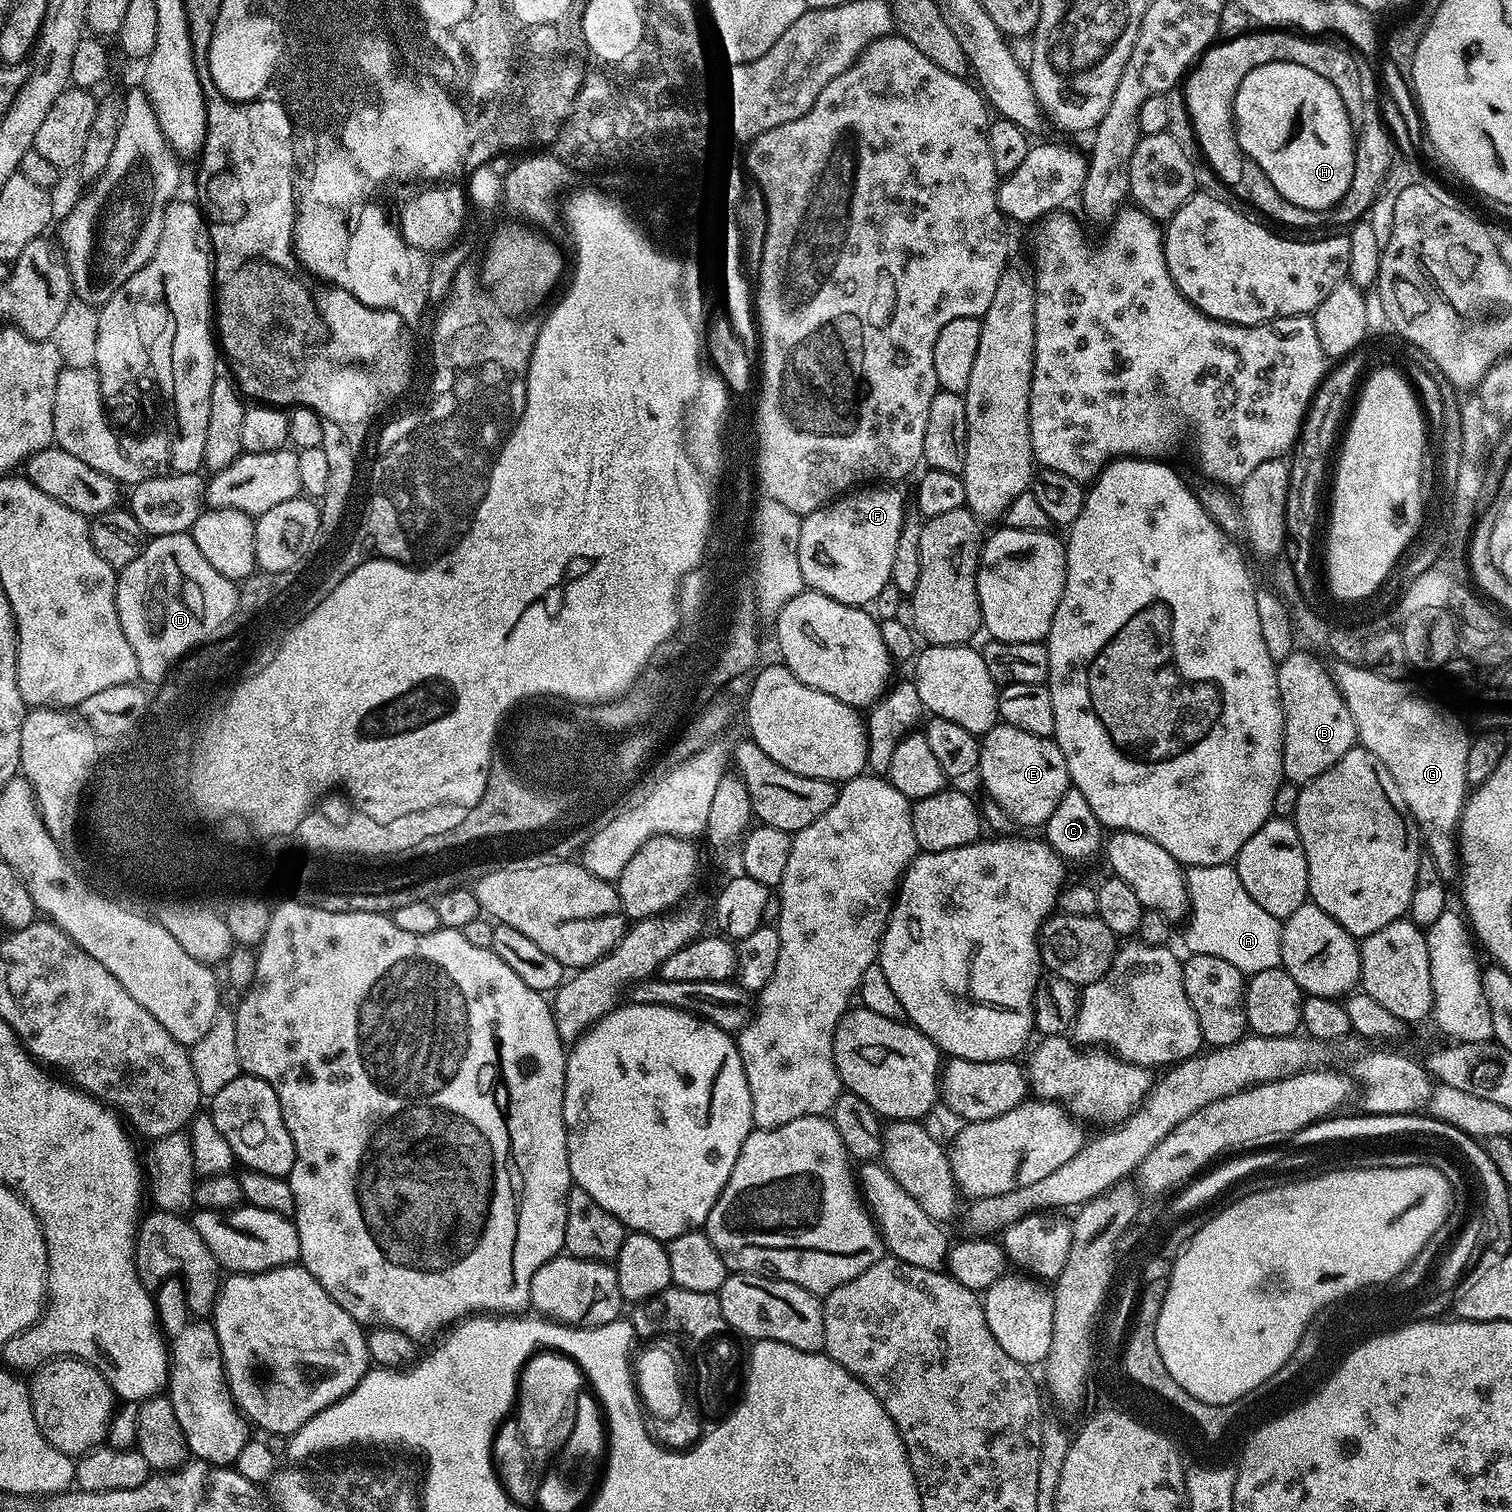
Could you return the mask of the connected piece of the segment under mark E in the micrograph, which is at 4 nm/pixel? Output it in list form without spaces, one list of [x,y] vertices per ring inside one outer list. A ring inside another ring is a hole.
[[[1003,722],[983,733],[979,776],[994,803],[1013,821],[1028,828],[1047,824],[1050,814],[1054,814],[1054,806],[1062,802],[1062,794],[1070,786],[1066,758],[1055,739],[1026,734],[1026,730]]]

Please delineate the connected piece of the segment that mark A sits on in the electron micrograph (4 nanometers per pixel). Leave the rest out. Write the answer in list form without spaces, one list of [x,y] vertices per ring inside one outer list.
[[[1232,864],[1188,868],[1184,874],[1184,884],[1188,888],[1188,929],[1184,932],[1184,944],[1189,953],[1214,954],[1214,958],[1222,958],[1230,962],[1230,966],[1238,966],[1238,970],[1245,974],[1281,967],[1281,921],[1276,920],[1274,914],[1266,914],[1266,910],[1262,910],[1262,906],[1258,906],[1258,902],[1246,894],[1246,886],[1242,886],[1242,878],[1238,878]]]

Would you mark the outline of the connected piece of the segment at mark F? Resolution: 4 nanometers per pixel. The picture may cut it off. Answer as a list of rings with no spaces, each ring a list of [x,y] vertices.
[[[864,486],[849,491],[814,510],[800,521],[798,538],[798,566],[802,570],[805,585],[811,591],[821,592],[843,604],[868,606],[889,587],[894,566],[894,552],[898,550],[898,538],[906,521],[904,496],[896,486]]]

